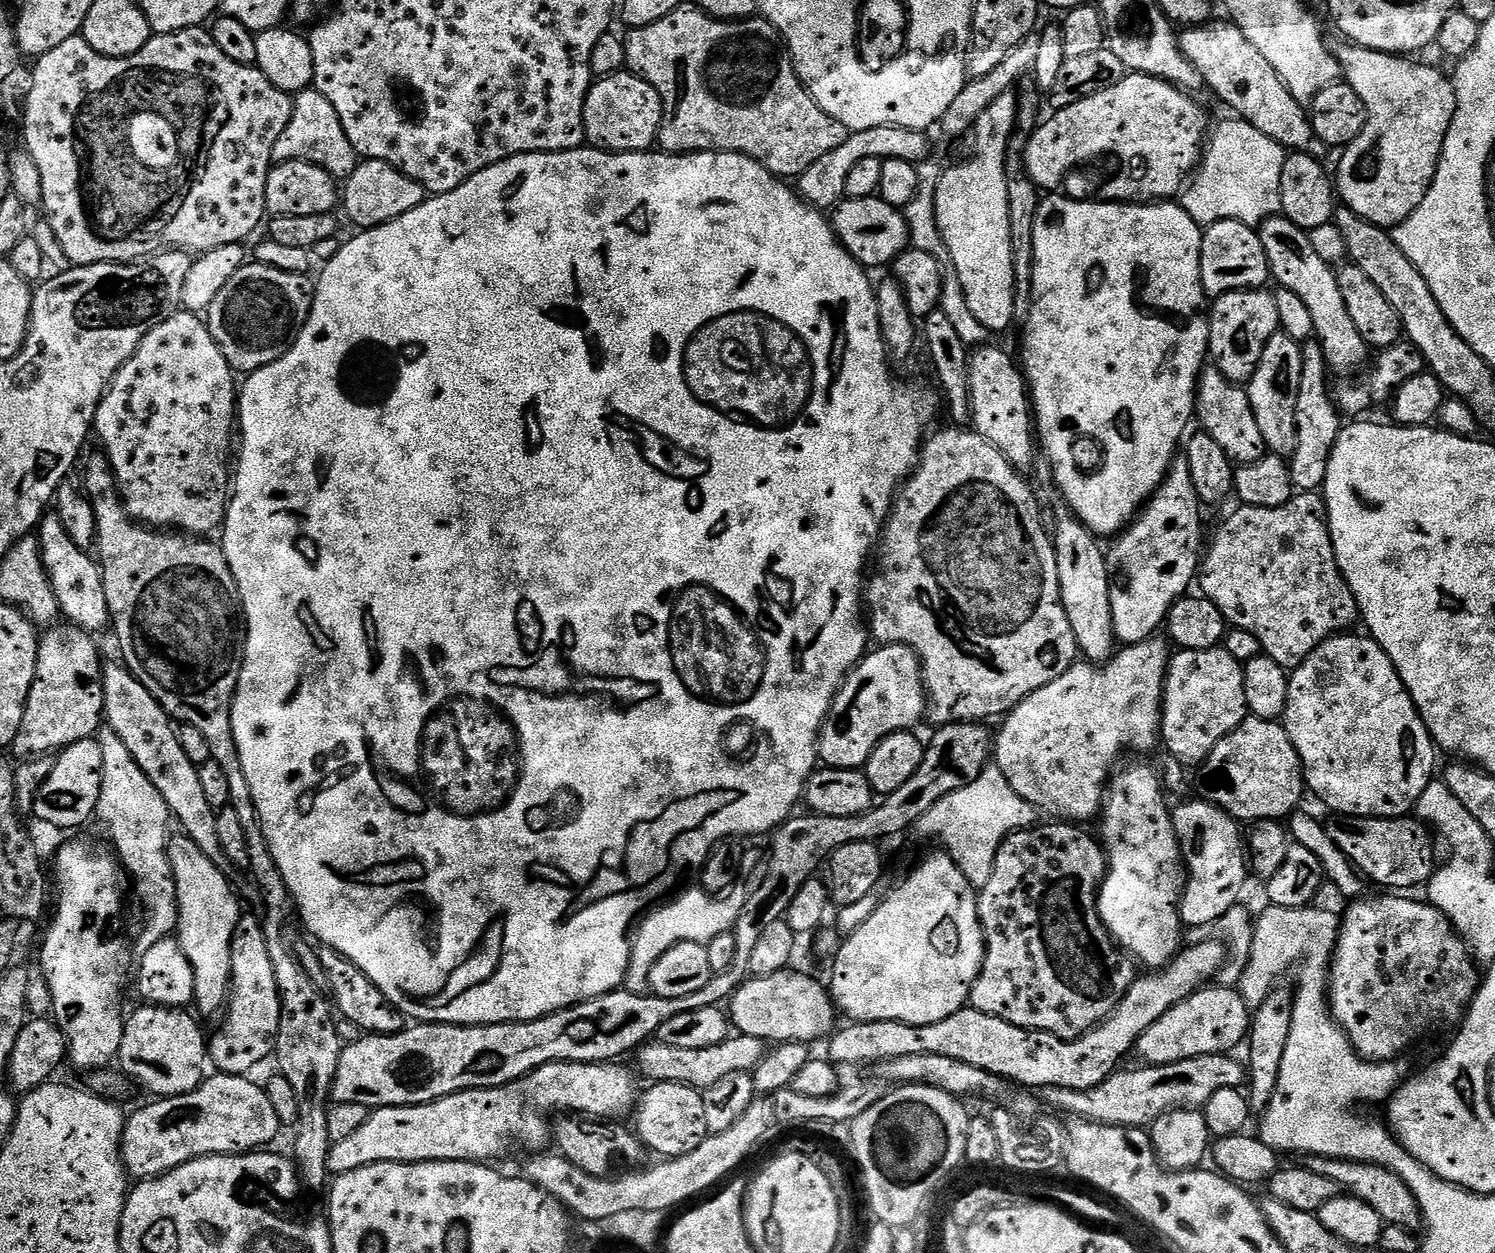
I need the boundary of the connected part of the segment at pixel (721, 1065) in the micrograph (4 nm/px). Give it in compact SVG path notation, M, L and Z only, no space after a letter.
M732 1034L718 1046L704 1046L702 1050L682 1050L679 1046L649 1042L635 1053L634 1059L636 1059L635 1067L639 1075L643 1079L645 1076L652 1084L685 1084L691 1088L703 1090L726 1078L726 1074L743 1072L751 1074L762 1062L765 1051L765 1041Z

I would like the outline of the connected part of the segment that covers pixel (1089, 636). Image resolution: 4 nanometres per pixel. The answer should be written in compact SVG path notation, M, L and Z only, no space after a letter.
M1057 503L1056 532L1051 533L1052 544L1056 547L1058 562L1058 586L1060 601L1066 610L1066 618L1070 618L1070 630L1074 630L1074 638L1079 655L1088 662L1107 662L1114 655L1114 637L1112 634L1112 615L1110 614L1110 586L1108 585L1108 562L1105 549L1100 549L1101 541L1089 532L1088 527L1080 522L1068 509L1067 504Z

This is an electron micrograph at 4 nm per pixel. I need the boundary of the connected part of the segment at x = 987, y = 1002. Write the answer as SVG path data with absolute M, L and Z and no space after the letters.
M1048 822L1045 828L1033 826L1023 832L1011 832L1003 842L994 862L994 870L990 874L990 882L979 889L976 905L980 915L980 925L984 931L984 965L980 977L974 982L970 997L971 1007L982 1014L990 1014L994 1018L1002 1018L1019 1028L1029 1028L1031 1032L1049 1032L1063 1040L1077 1040L1097 1024L1106 1019L1122 1002L1126 990L1130 990L1132 981L1137 979L1138 972L1133 961L1118 947L1115 940L1106 930L1102 918L1096 909L1096 897L1106 871L1106 857L1103 847L1095 835L1087 836L1083 827L1072 822Z

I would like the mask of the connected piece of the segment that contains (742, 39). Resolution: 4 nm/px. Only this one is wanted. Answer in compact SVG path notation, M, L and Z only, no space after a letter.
M681 6L674 10L674 14L666 14L666 18L662 18L662 22L633 28L627 35L623 37L627 71L631 72L633 76L640 76L646 82L650 82L650 86L654 86L654 90L658 90L658 94L662 98L664 113L662 114L658 137L659 151L669 154L737 152L750 157L752 160L757 160L767 172L772 173L777 178L789 178L788 176L798 178L810 166L814 166L814 162L818 162L818 158L830 154L830 150L838 150L838 146L842 146L842 142L846 142L849 133L848 128L842 126L842 122L830 118L830 114L822 111L818 102L814 102L812 95L805 90L804 83L798 78L798 74L792 65L792 59L788 56L788 50L784 47L784 41L780 39L779 30L769 20L763 18L720 20L716 16L709 16L708 13L695 6L689 6L689 8Z

